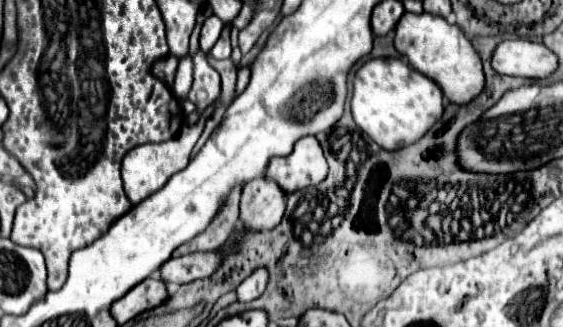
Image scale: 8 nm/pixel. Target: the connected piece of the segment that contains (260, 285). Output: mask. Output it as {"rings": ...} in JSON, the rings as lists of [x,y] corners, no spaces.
{"rings":[[[258,267],[238,285],[238,301],[252,301],[264,293],[268,285],[268,269]]]}

